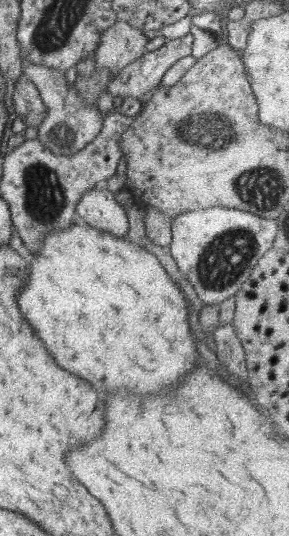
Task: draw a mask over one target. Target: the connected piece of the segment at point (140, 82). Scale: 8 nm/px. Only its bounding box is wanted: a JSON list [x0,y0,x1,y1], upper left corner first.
[108,33,193,104]

